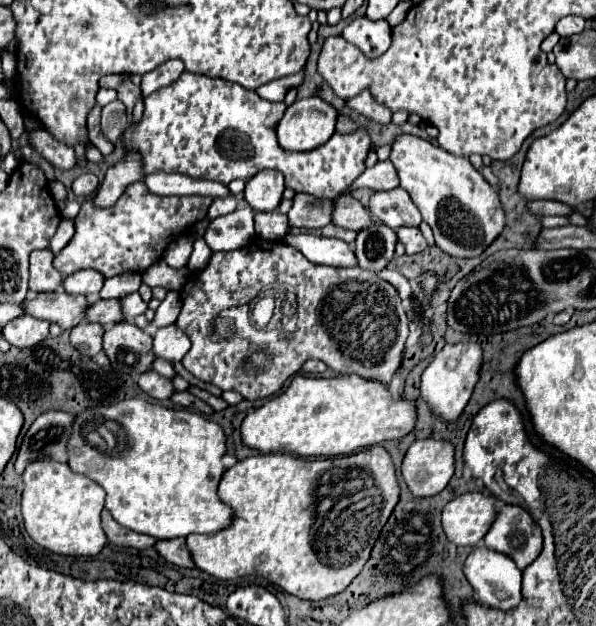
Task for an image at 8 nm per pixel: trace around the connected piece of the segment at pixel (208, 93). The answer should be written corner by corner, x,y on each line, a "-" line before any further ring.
186,72
182,74
182,78
178,78
178,82
174,82
174,86
166,86
144,98
142,122
128,128
128,132
124,134
124,146
126,150
136,150
142,154
146,174
152,174
156,170
180,172
192,178
206,178
206,180
228,184
234,178
250,180
254,174
270,168
282,172
286,178
286,186
296,192
306,192
318,198
338,198
338,194
342,194
366,168
364,166
366,150
370,150
368,132
364,128
358,128
356,132
350,134
336,132
326,144
310,152
290,152
280,148
276,138
276,120
282,118
284,110
286,110
284,102
268,102
262,100
256,92
242,90
242,86
222,82
220,78
212,80
202,74

